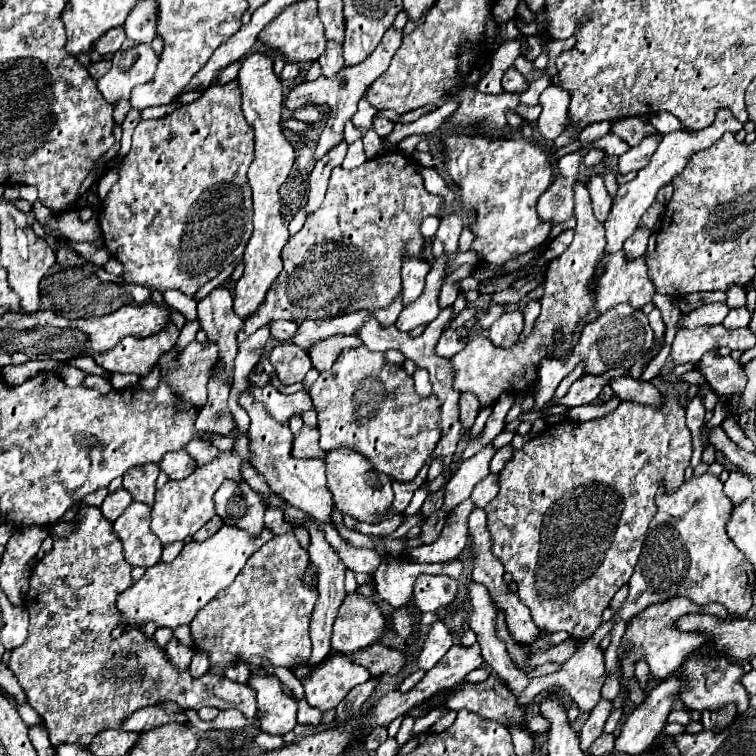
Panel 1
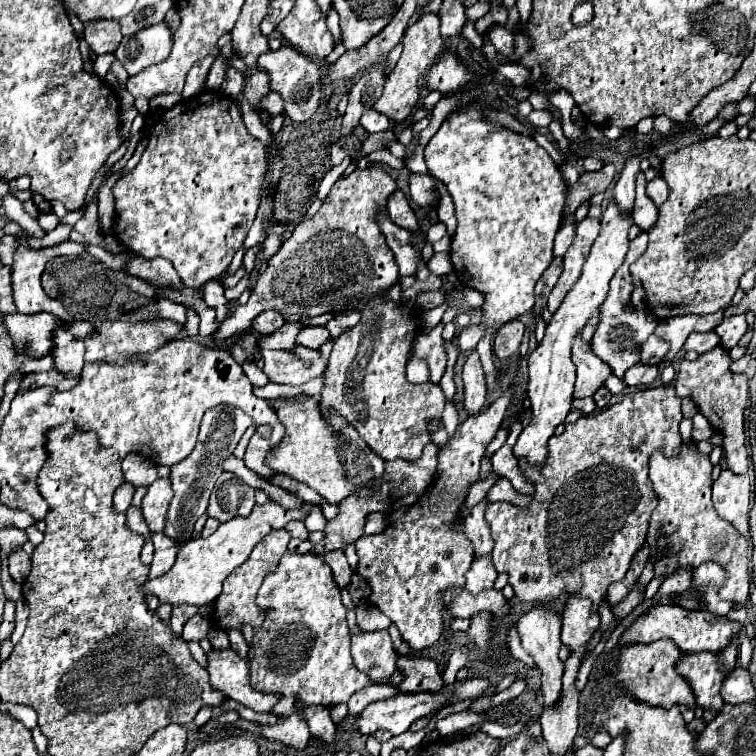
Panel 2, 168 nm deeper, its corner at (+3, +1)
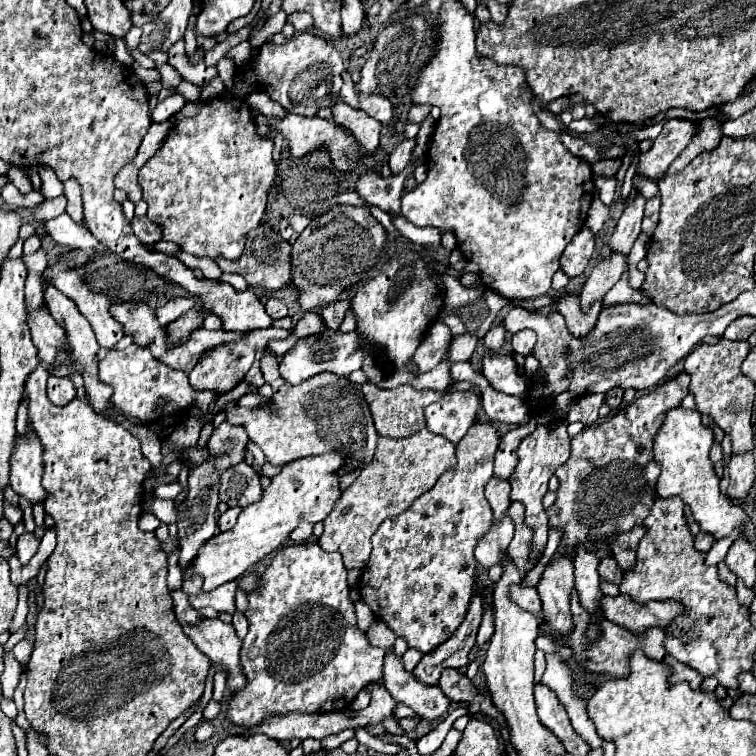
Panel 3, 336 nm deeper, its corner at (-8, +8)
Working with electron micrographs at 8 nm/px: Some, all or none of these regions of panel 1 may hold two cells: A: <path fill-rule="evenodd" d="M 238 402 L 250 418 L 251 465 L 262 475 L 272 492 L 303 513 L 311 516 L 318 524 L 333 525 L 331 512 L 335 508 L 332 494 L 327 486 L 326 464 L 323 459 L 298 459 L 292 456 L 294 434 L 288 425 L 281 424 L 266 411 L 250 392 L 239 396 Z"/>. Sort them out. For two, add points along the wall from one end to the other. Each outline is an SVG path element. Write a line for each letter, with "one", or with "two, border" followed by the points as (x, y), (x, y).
A: one

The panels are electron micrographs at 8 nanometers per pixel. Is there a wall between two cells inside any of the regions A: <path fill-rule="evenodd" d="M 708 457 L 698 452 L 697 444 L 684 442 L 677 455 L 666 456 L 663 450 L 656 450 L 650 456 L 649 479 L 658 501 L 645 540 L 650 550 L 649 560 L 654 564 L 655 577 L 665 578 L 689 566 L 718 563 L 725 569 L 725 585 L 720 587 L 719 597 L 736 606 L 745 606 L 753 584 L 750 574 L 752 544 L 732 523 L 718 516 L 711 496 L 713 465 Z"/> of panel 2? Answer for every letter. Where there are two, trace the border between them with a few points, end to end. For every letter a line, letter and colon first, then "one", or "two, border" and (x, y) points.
A: one

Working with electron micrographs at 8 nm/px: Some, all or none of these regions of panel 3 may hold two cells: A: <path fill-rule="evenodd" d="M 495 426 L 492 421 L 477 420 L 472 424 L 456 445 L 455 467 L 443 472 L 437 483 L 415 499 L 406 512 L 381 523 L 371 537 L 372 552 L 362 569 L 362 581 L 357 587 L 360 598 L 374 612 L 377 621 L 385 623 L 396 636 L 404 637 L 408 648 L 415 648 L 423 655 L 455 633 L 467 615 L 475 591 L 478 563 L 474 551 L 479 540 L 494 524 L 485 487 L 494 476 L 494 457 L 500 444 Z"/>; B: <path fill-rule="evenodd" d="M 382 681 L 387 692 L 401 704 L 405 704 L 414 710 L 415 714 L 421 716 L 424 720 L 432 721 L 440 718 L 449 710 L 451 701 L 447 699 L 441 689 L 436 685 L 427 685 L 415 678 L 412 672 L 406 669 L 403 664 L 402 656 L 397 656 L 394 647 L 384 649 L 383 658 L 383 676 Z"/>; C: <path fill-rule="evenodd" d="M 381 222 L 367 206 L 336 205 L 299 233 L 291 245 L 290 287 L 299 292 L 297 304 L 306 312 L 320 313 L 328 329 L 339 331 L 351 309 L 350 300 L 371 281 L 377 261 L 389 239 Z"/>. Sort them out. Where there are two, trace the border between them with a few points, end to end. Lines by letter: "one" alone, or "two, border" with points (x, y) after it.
A: one
B: one
C: two, border (349, 300), (346, 298), (336, 299), (328, 303), (319, 312)

